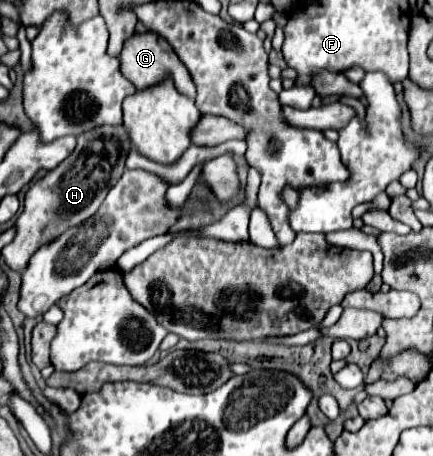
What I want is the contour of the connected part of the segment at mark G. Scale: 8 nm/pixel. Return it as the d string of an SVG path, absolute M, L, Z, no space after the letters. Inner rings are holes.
M142 34L142 36L132 36L128 40L128 46L124 46L122 54L120 54L120 70L122 74L136 86L136 90L146 90L152 88L164 80L172 80L176 90L188 98L196 98L196 86L192 82L192 76L188 74L186 66L180 62L180 58L176 56L176 52L172 50L172 46L168 46L168 42L164 42L164 38L160 38L158 34Z

